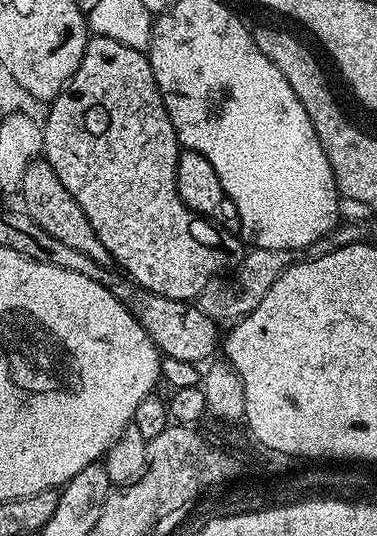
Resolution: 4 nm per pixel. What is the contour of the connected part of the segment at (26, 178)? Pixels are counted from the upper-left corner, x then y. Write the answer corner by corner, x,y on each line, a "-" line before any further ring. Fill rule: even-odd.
47,160
32,161
26,172
22,172
18,194
19,197
24,197
24,213
30,216
30,220
34,220
34,224
38,224
38,228
50,232
50,236
57,238
61,244
82,252
82,256
90,256
90,260
101,264
109,261
102,240
98,240
98,232
94,232
94,228
90,228
90,220
86,220
86,212
82,212
82,208
78,208
78,200
74,200
74,196
66,192
62,180
58,180
58,172
50,168

